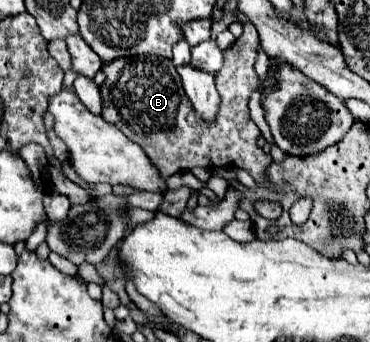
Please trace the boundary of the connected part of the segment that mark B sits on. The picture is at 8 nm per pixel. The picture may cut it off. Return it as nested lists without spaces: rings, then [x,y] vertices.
[[[243,22],[243,34],[225,52],[225,64],[217,78],[217,92],[221,94],[223,106],[215,126],[207,126],[207,122],[197,120],[173,62],[159,56],[129,56],[103,64],[107,78],[101,84],[101,116],[109,124],[117,126],[125,136],[133,138],[165,180],[175,172],[191,170],[193,166],[237,166],[245,168],[255,182],[263,184],[263,180],[269,178],[267,168],[271,164],[271,156],[257,146],[261,130],[249,116],[251,94],[261,86],[261,78],[255,74],[259,46],[261,40],[255,26],[251,22]]]

